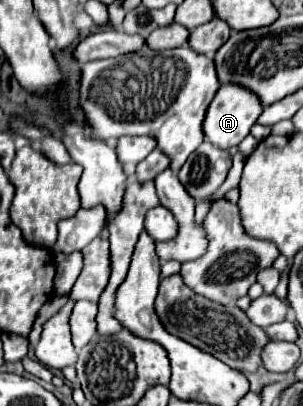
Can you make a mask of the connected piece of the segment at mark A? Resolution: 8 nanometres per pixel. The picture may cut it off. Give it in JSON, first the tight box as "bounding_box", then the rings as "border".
{"bounding_box":[203,83,263,149],"border":[[[227,83],[217,91],[213,103],[207,109],[205,123],[203,123],[205,137],[211,143],[215,143],[215,147],[221,147],[221,149],[237,147],[249,135],[251,127],[257,123],[261,111],[263,111],[263,105],[257,99],[257,95],[253,95],[253,91],[249,91],[247,87],[241,87],[237,83]]]}

